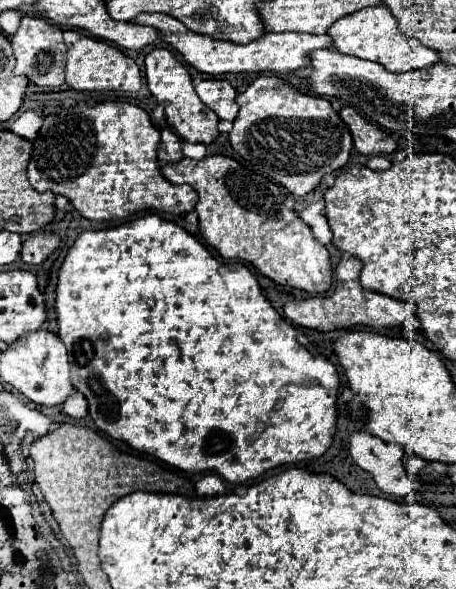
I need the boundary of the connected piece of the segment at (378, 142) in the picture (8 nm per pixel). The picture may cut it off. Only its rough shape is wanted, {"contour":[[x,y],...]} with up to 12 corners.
{"contour":[[353,107],[341,109],[361,155],[393,153],[395,141]]}

